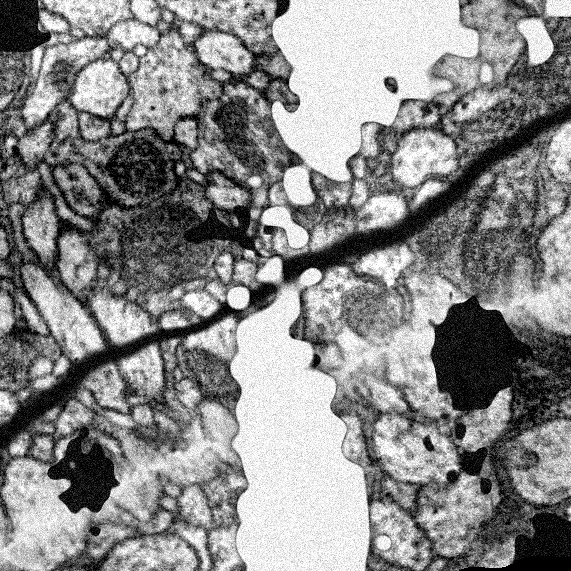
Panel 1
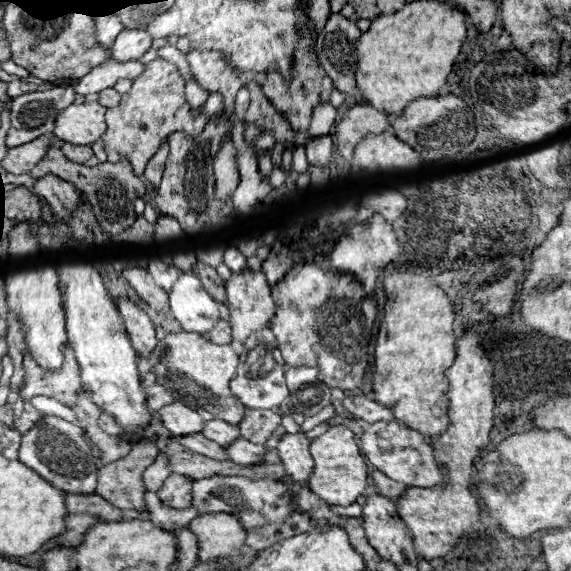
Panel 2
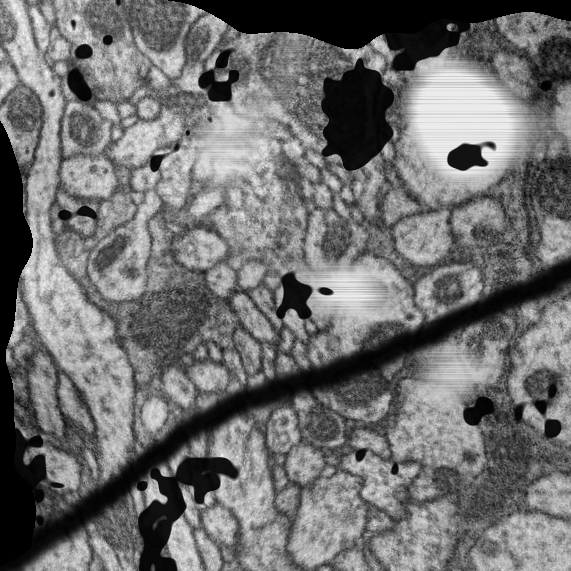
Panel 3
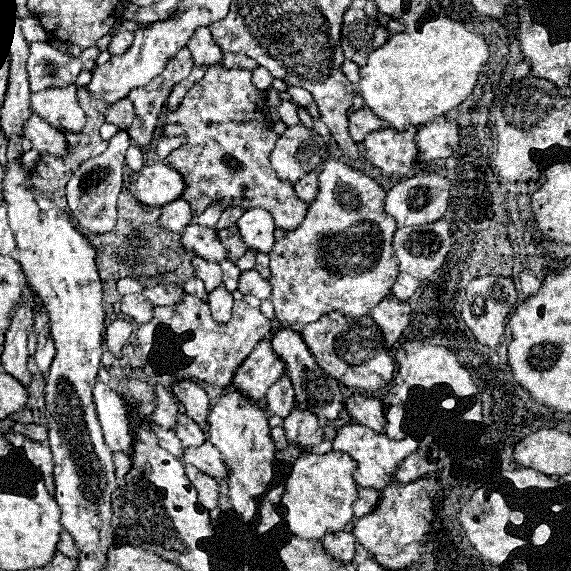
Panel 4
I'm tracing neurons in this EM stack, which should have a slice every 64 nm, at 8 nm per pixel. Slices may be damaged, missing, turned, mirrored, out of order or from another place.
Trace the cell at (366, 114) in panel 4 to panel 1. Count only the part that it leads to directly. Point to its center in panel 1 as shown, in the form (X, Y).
(411, 113)

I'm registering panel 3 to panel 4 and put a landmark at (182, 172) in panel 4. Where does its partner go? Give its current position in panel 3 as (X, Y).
(216, 234)

